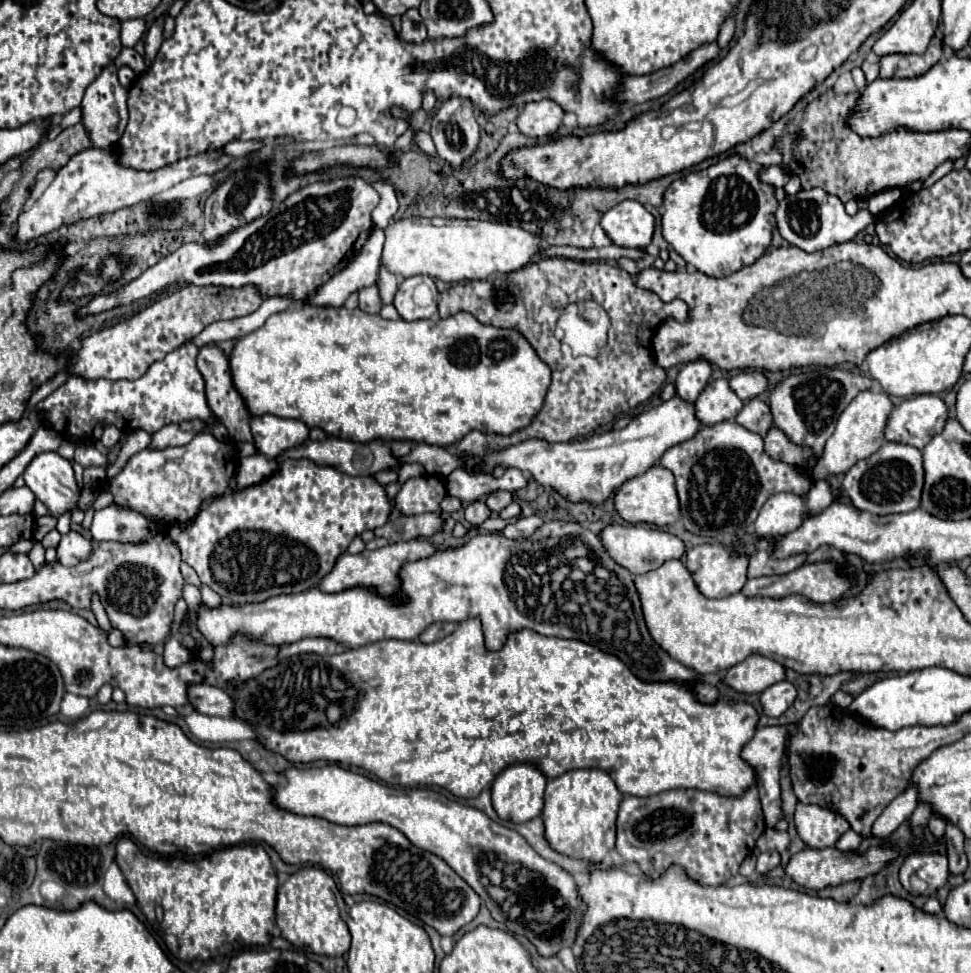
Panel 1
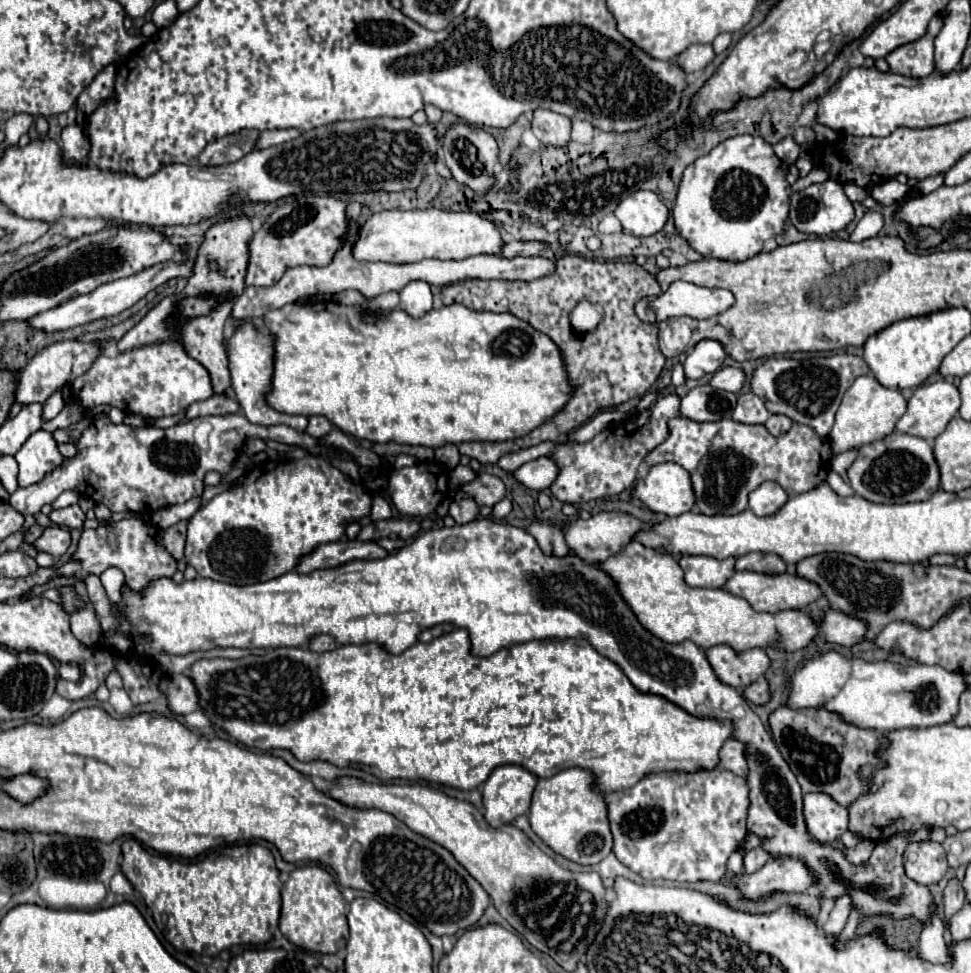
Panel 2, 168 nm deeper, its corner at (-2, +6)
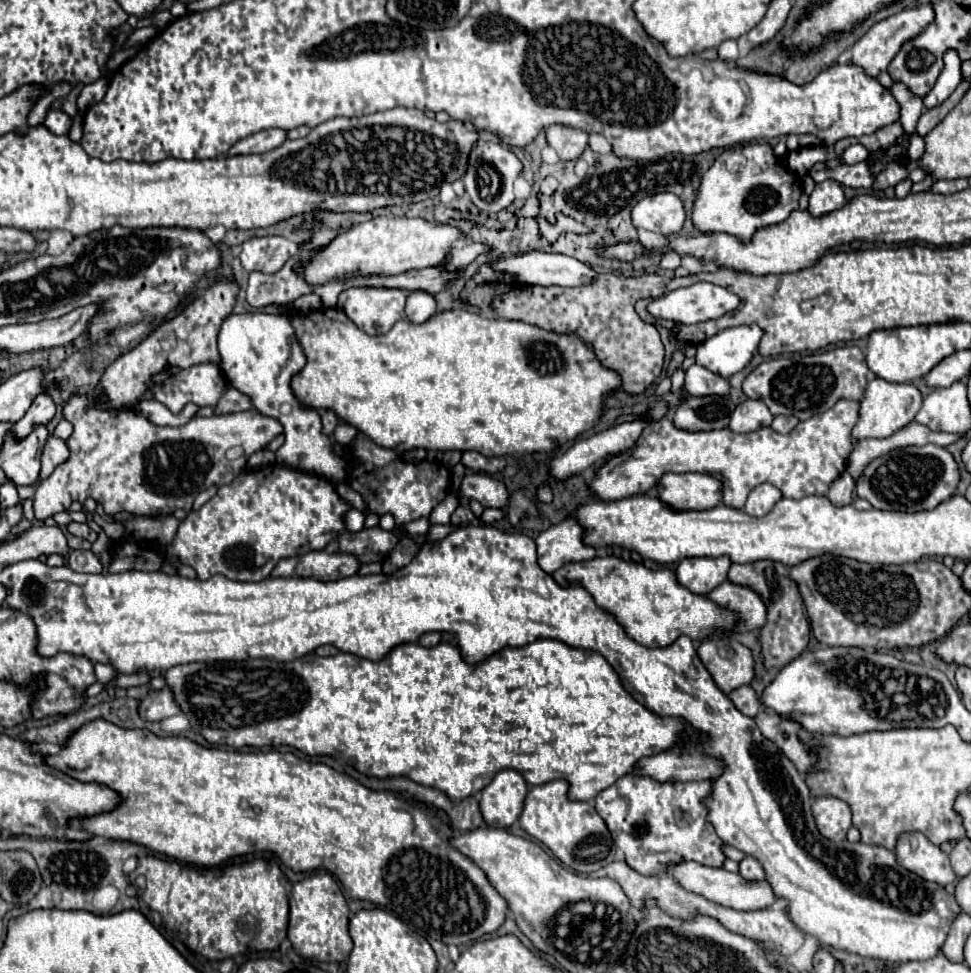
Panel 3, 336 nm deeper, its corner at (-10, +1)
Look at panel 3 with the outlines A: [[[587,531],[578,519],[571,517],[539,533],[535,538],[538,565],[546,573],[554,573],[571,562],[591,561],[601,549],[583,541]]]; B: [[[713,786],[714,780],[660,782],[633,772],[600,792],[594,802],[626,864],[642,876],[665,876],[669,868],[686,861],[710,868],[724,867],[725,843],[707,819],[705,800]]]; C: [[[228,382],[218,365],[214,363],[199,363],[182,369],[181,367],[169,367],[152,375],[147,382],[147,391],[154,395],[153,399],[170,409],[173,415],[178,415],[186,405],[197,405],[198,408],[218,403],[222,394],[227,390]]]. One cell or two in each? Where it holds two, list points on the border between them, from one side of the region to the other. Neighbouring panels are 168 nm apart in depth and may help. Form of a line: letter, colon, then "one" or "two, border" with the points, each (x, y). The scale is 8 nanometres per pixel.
A: one
B: one
C: one

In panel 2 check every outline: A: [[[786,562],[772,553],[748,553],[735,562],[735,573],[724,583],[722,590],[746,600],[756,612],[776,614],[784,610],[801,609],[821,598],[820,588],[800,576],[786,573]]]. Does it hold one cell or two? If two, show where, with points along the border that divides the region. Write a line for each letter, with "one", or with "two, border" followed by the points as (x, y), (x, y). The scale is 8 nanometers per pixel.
A: two, border (735, 571), (750, 570), (767, 574), (785, 573)

